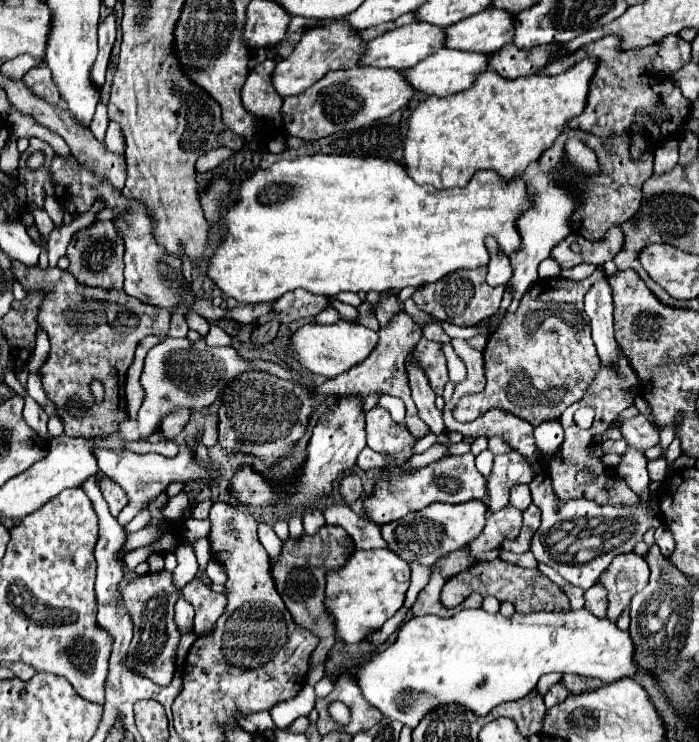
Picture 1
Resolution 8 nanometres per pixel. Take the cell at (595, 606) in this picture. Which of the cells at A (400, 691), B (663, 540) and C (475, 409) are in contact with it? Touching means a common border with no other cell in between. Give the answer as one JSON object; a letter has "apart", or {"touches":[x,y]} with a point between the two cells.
{"A":{"touches":[593,613]},"B":"apart","C":"apart"}

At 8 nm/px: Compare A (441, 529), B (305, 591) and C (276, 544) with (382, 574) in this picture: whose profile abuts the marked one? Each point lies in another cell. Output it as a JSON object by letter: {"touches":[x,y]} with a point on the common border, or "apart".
{"A":{"touches":[398,555]},"B":{"touches":[324,594]},"C":"apart"}

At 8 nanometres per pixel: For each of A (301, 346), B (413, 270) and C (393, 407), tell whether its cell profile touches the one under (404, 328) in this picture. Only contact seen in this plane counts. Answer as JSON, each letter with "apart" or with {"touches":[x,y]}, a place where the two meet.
{"A":{"touches":[358,362]},"B":"apart","C":{"touches":[401,400]}}

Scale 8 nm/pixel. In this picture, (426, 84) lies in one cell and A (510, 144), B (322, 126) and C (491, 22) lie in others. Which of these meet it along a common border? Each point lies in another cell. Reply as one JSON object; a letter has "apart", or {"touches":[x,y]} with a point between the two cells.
{"A":{"touches":[460,90]},"B":{"touches":[407,82]},"C":{"touches":[465,50]}}

